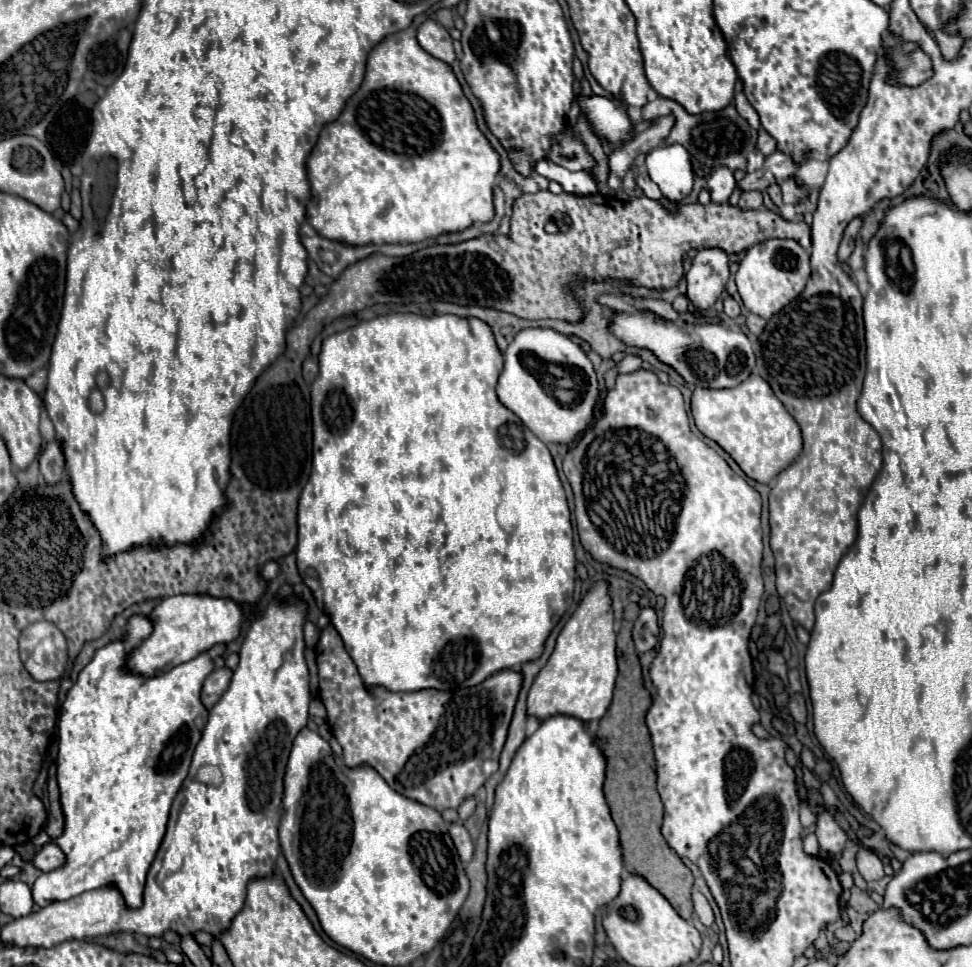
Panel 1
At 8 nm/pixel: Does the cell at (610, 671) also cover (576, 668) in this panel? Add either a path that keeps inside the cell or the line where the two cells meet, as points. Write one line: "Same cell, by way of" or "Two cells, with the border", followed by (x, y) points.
Same cell, by way of (592, 670)

